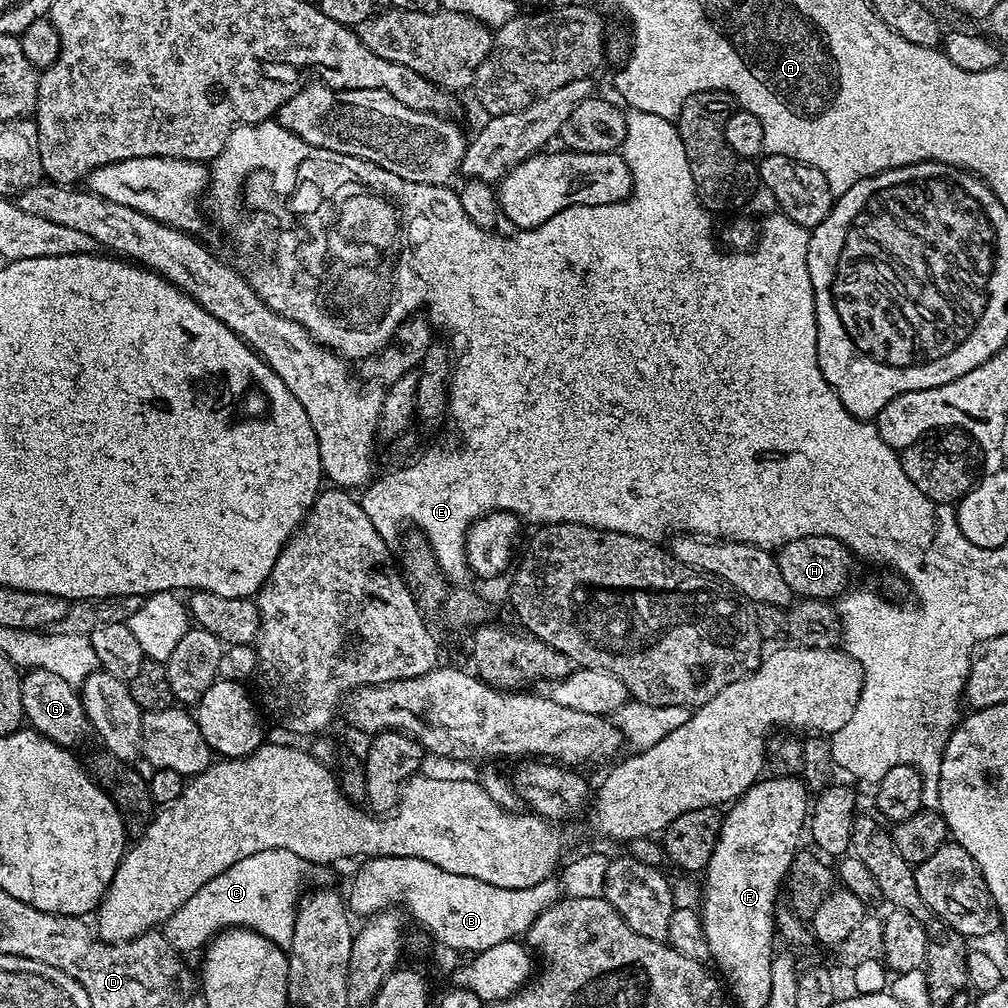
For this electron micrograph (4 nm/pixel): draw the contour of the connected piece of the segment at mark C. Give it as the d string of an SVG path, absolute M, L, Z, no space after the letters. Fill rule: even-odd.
M262 850L234 862L230 870L222 870L218 878L210 878L196 894L177 909L169 920L165 920L162 931L166 942L181 954L199 953L217 932L226 928L251 928L262 934L279 948L287 949L294 938L296 909L301 903L300 887L304 879L317 880L324 886L328 876L323 867L310 864L290 854L290 850ZM262 880L262 886L260 886Z

